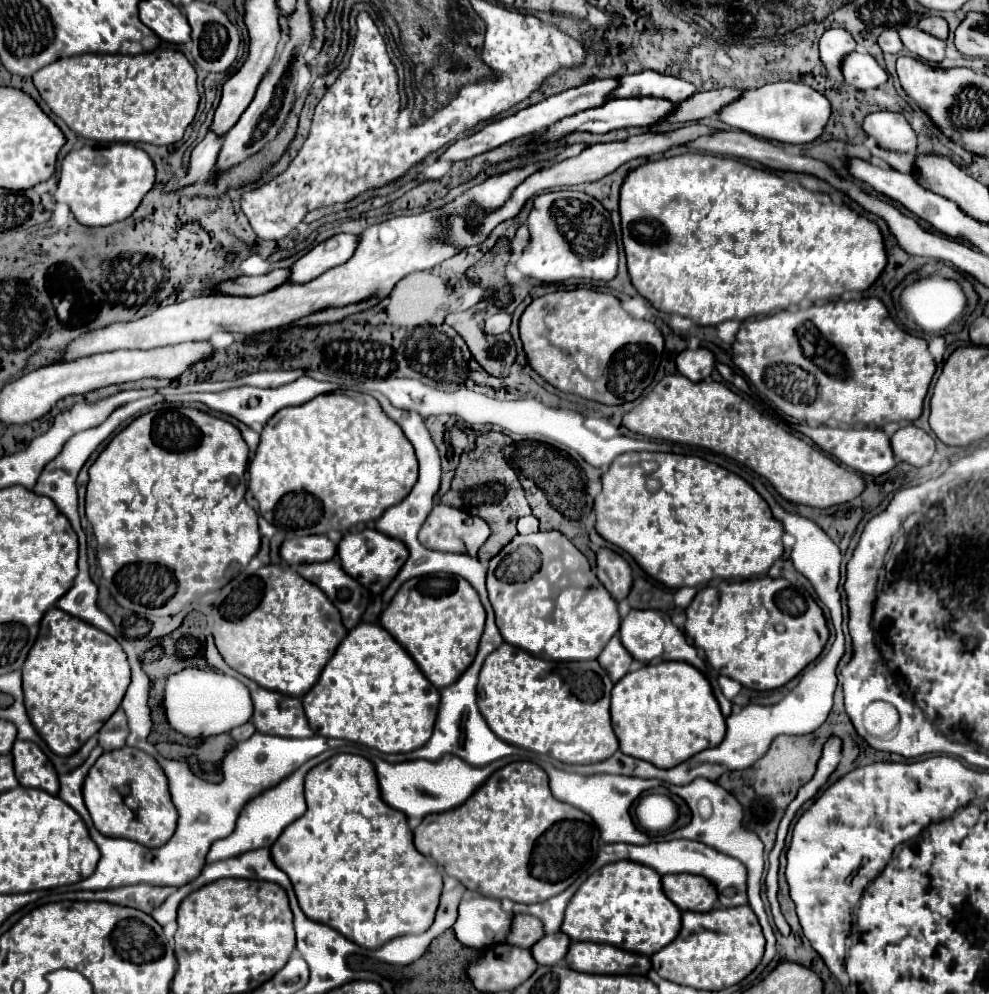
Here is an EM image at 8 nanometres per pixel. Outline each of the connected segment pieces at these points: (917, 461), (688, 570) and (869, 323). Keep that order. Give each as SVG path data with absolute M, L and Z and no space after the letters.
M916 426L900 428L890 440L892 440L892 452L896 460L916 468L926 466L934 454L932 436Z
M630 452L618 456L602 476L602 492L594 500L594 512L598 534L628 552L650 578L670 590L704 586L714 578L766 574L784 554L784 526L772 516L766 500L738 474L698 456L660 452Z
M878 298L862 302L836 300L808 310L782 310L762 320L744 322L732 344L732 360L770 402L806 424L832 424L834 420L846 426L882 428L888 422L914 422L922 414L922 404L936 372L928 342L898 328Z

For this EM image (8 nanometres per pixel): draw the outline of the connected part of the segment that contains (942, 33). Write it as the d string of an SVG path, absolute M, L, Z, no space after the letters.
M928 16L928 18L922 18L920 24L918 24L920 30L936 36L936 38L942 38L946 40L948 38L948 22L940 16Z

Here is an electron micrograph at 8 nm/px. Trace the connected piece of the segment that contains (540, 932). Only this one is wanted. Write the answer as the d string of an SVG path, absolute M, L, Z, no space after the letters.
M514 914L512 930L506 942L510 942L512 946L530 950L542 936L544 936L544 924L540 920L536 920L534 916L526 916L526 914Z

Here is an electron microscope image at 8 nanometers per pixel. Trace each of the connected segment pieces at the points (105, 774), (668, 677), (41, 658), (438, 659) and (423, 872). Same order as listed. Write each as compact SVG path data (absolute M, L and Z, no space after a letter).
M124 746L104 752L86 776L84 802L94 828L104 836L134 840L146 848L160 848L176 830L178 812L170 798L168 778L160 764L138 748Z
M688 662L646 664L636 672L628 672L612 688L612 728L620 740L620 750L634 758L646 760L658 768L674 768L690 756L714 748L722 742L726 724L720 706L712 694L708 680Z
M50 608L22 668L26 710L38 734L58 756L76 754L116 712L130 684L130 666L122 646L88 622Z
M454 574L420 576L404 582L390 606L380 614L380 624L406 648L436 688L456 682L458 676L474 662L484 620L486 612L478 592L462 576Z
M336 754L328 760L324 760L322 764L314 766L308 774L306 774L306 782L304 782L304 796L306 796L306 804L308 804L308 810L302 818L298 818L296 822L292 822L284 832L282 836L274 842L274 846L270 848L270 854L272 854L272 860L278 868L282 868L288 876L290 876L290 882L294 884L294 892L296 892L296 898L300 902L300 908L302 912L310 918L310 920L318 920L320 924L326 924L338 932L342 932L348 940L354 940L356 944L364 946L364 948L380 948L382 944L386 944L388 940L392 938L398 938L398 936L404 936L404 934L422 934L426 932L432 922L434 922L434 916L436 916L436 908L438 908L438 902L440 902L440 894L442 894L442 874L438 872L438 868L434 864L428 862L426 856L422 856L416 848L414 848L414 842L412 842L412 830L408 826L408 818L390 808L382 798L380 798L380 788L378 788L378 778L374 776L374 766L372 762L368 762L366 758L362 756L354 756L354 754Z

